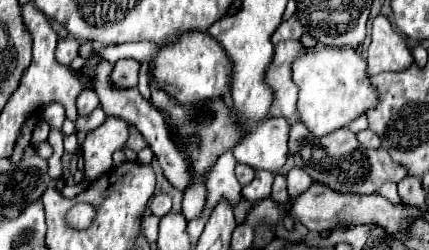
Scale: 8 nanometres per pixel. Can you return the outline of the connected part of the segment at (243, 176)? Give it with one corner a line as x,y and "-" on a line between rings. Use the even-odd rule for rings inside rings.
237,164
237,166
235,166
235,176
237,176
239,184
241,184
241,186
245,186
245,184
249,184
249,182
253,180
253,176
255,176
255,170
253,170
251,166

